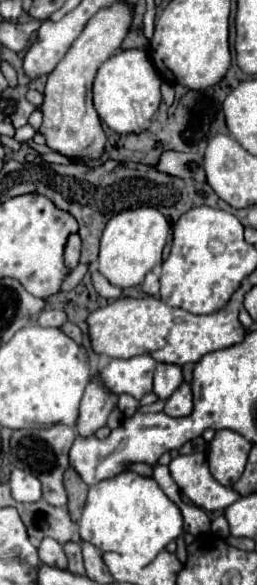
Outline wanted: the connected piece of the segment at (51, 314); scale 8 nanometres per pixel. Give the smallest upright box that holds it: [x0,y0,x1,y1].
[37,309,67,327]

